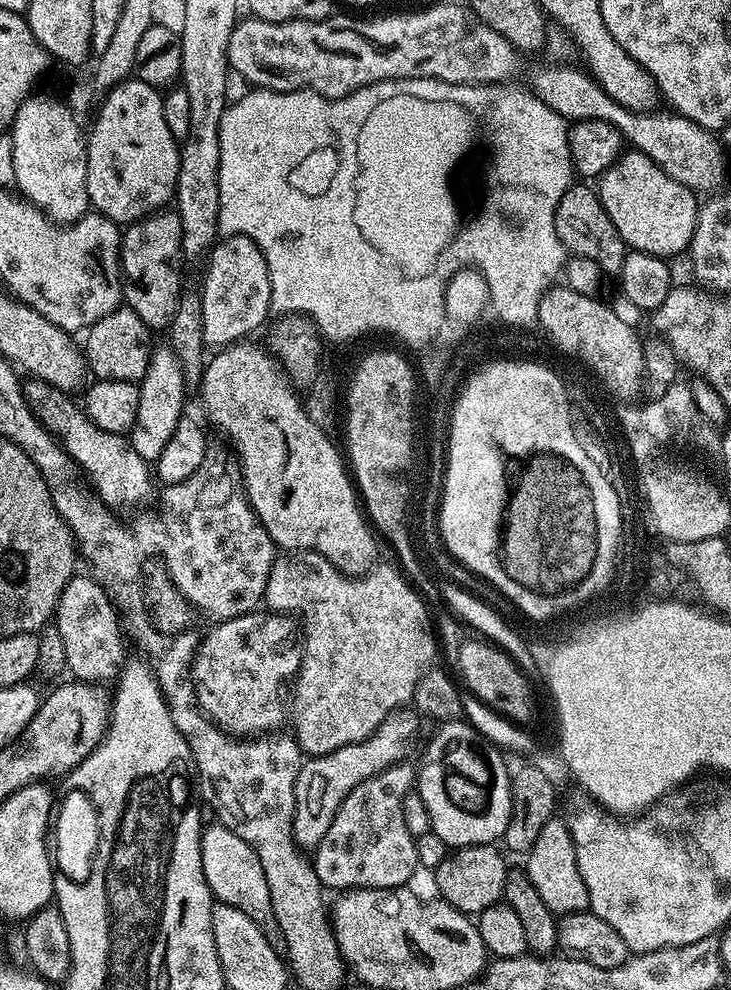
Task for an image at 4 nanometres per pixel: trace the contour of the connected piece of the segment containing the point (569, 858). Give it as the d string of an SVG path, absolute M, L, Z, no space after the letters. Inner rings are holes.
M554 818L542 826L534 846L526 854L528 860L527 883L538 892L542 902L557 917L563 918L573 913L583 913L588 908L586 882L582 882L582 874L578 874L578 854L574 854L574 838L568 829L568 821Z

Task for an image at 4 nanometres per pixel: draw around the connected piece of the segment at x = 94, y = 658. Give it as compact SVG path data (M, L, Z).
M83 574L73 576L66 590L62 590L56 607L54 627L58 630L58 634L62 634L62 643L66 646L67 671L73 672L76 675L73 677L77 681L109 680L112 682L119 677L120 669L126 659L124 642L120 638L122 622L105 585L97 582L91 575L88 576Z

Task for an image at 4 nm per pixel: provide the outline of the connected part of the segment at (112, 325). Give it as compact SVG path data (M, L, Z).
M127 306L115 308L113 312L106 314L106 318L94 322L83 337L85 340L82 340L82 351L87 371L97 380L114 382L143 380L152 357L154 347L152 336L153 333L146 326L146 322L142 322L142 318L138 318L138 314L134 314L132 308Z

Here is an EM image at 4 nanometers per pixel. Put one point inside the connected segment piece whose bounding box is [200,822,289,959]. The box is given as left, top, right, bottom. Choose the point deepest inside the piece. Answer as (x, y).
(233, 871)

